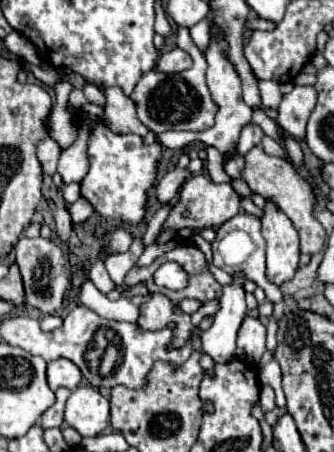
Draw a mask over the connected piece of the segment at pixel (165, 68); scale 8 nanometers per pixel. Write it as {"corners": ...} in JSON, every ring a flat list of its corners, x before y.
{"corners":[[173,48,171,52,163,52,161,58,157,60,157,70,165,72,165,74,179,74,187,68,191,68,191,56,181,50,181,48]]}

